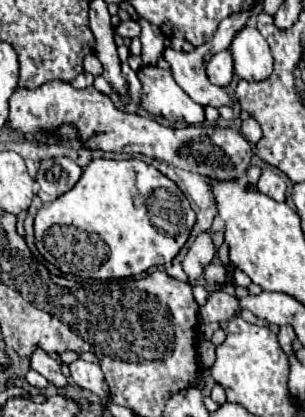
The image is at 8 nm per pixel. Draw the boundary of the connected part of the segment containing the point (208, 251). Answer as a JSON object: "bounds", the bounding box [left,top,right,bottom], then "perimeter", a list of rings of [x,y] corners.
{"bounds":[182,232,216,282],"perimeter":[[[202,232],[196,238],[196,242],[190,246],[190,250],[188,250],[188,254],[186,254],[184,262],[182,262],[184,272],[188,276],[188,282],[194,282],[196,278],[202,276],[204,266],[210,264],[210,260],[214,258],[214,254],[216,254],[216,248],[214,248],[214,244],[210,240],[210,234]]]}

